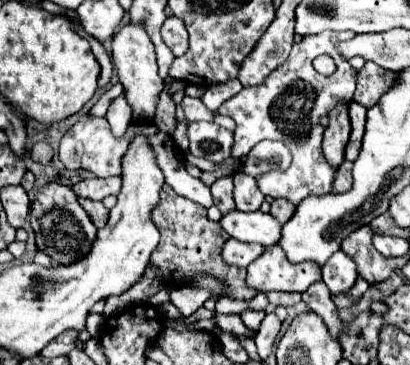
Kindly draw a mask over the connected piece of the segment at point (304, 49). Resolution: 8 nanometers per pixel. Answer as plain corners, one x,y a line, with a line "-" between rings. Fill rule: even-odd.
353,31
319,33
319,35
303,37
301,43
293,45
289,59
281,67
277,67
277,71
273,71
265,79
263,85
241,89
235,97
231,97
225,105
219,107
221,115
227,115
227,117
235,119
235,123
237,123
233,151
231,151
231,157
221,163
221,177
233,173
233,169
245,159
245,155
251,151
251,147
257,145
259,137
261,139
279,139
287,147
291,147
293,163
291,163
289,171
283,171
283,173
271,171
257,179
263,195
269,195
273,199
287,199
289,203
299,205
309,195
325,195
331,191
335,169
325,161
323,151
321,151
321,139
323,139
325,129
319,123
319,119
323,113
331,111
337,103
353,99
357,71
335,49
335,45
339,41
345,41
351,37
353,37
-
323,53
327,53
335,59
335,65
337,65
335,75
325,77
313,69
313,65
311,65
313,59

